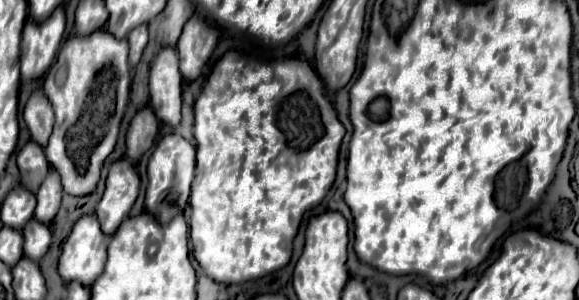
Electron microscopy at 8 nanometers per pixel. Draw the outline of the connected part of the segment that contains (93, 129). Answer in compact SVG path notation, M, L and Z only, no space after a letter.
M107 28L91 36L69 36L55 64L49 68L43 92L55 112L55 126L45 148L49 164L61 174L67 194L91 194L99 182L105 158L113 152L131 90L131 66L127 64L127 40L115 40Z

